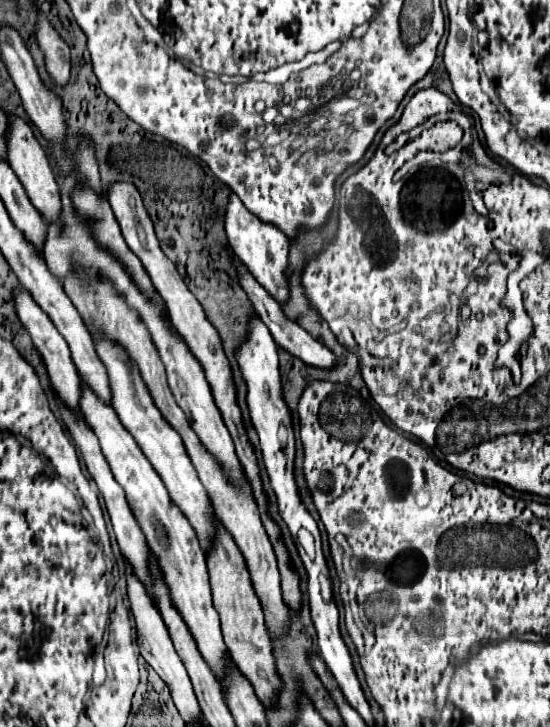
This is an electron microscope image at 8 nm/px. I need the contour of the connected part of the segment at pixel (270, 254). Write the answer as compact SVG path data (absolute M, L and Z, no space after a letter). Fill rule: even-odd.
M230 193L230 197L228 197L224 229L226 229L228 243L232 245L238 259L248 267L248 271L256 277L256 281L260 285L264 285L264 289L268 289L268 293L278 303L284 303L288 299L288 283L284 277L284 269L288 265L288 239L286 239L286 235L280 229L276 229L276 225L260 221L252 211L246 209L246 205L234 193Z

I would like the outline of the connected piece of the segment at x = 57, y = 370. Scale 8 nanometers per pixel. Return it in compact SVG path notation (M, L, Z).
M14 289L12 291L12 299L14 299L14 311L20 319L20 323L24 325L24 329L30 333L32 337L32 343L34 347L40 351L44 363L46 363L46 369L48 369L48 375L50 375L50 381L54 385L54 389L58 391L58 395L64 399L64 403L74 409L74 411L80 411L78 409L78 397L80 397L80 379L78 379L78 373L76 373L76 365L70 357L70 349L68 349L68 343L64 341L64 337L60 337L56 325L52 325L50 317L40 309L40 305L36 305L34 297L28 295L26 289Z

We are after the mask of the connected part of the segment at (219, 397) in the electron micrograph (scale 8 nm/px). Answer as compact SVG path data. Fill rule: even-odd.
M116 183L116 185L110 185L108 187L108 203L112 205L112 211L116 213L116 221L120 223L120 231L124 233L124 241L128 241L128 247L132 249L132 253L136 253L136 257L140 257L144 269L148 269L148 275L152 277L152 285L156 285L156 291L162 295L164 303L168 305L168 313L170 313L170 319L172 319L172 325L176 325L176 331L180 335L184 335L184 339L188 341L194 357L202 363L204 367L204 373L206 373L206 379L212 387L212 393L214 393L214 401L224 417L224 423L234 439L234 445L236 445L236 455L240 457L240 463L244 465L244 471L248 475L248 479L252 481L252 487L254 487L254 495L256 495L256 501L260 505L260 513L262 513L262 521L264 521L264 527L270 535L270 541L274 545L274 551L276 551L276 557L278 557L278 567L280 567L280 575L282 575L282 597L284 597L284 603L292 609L298 609L300 607L300 579L294 571L290 571L288 567L288 555L286 555L286 549L282 545L282 541L278 539L280 537L280 529L276 523L272 523L272 519L266 515L266 497L264 493L260 491L260 477L258 477L258 463L256 463L256 457L254 457L254 451L252 451L252 445L248 443L248 437L244 433L244 427L242 427L242 415L240 415L240 409L236 405L236 395L234 395L234 381L232 381L232 369L230 369L230 363L222 351L222 343L220 343L220 337L216 333L216 329L210 325L210 321L206 321L206 315L202 311L202 307L198 305L198 299L188 291L188 287L184 285L184 279L180 277L180 273L176 271L174 263L162 253L160 245L158 245L158 239L154 235L154 225L152 225L152 219L150 215L146 213L144 209L144 203L142 203L142 197L138 193L138 189L132 185L132 183Z

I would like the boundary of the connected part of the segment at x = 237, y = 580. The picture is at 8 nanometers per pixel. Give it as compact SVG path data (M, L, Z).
M216 521L216 529L220 529L220 541L216 541L216 549L212 549L212 557L206 555L206 565L208 565L208 575L210 575L210 587L212 587L212 601L222 623L224 643L234 663L238 665L238 669L252 683L258 699L262 703L268 703L272 695L280 689L280 679L276 675L270 635L264 625L262 607L252 589L250 573L248 573L248 567L244 565L244 555L240 555L240 549L236 549L236 543L232 541L232 537L224 533L224 527L220 525L220 521Z

